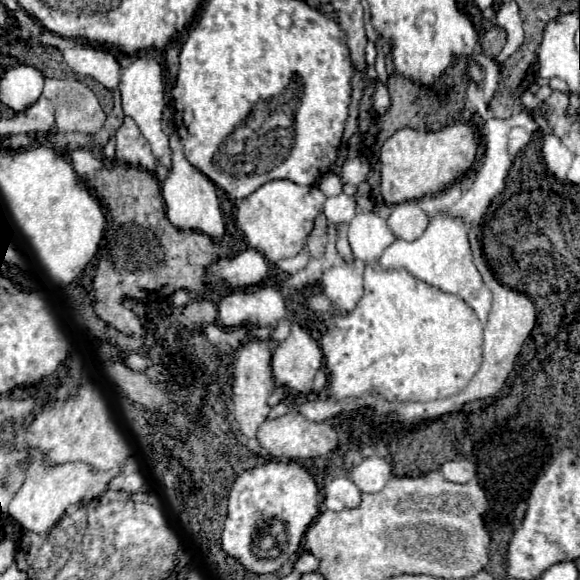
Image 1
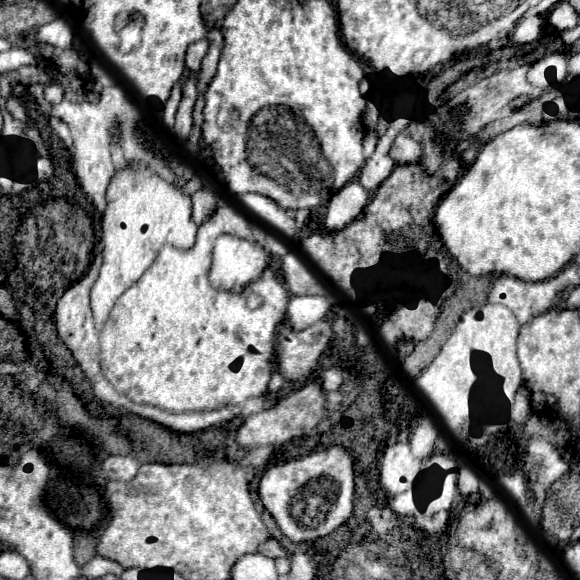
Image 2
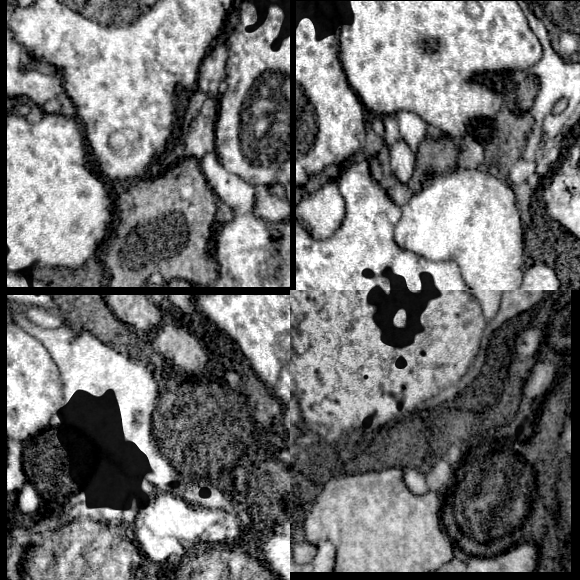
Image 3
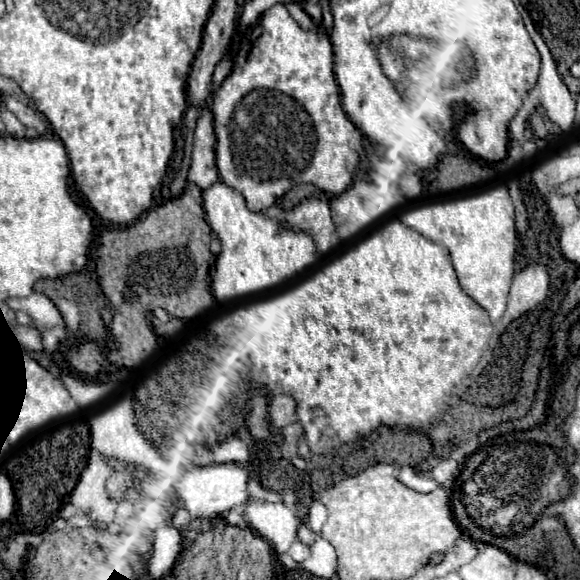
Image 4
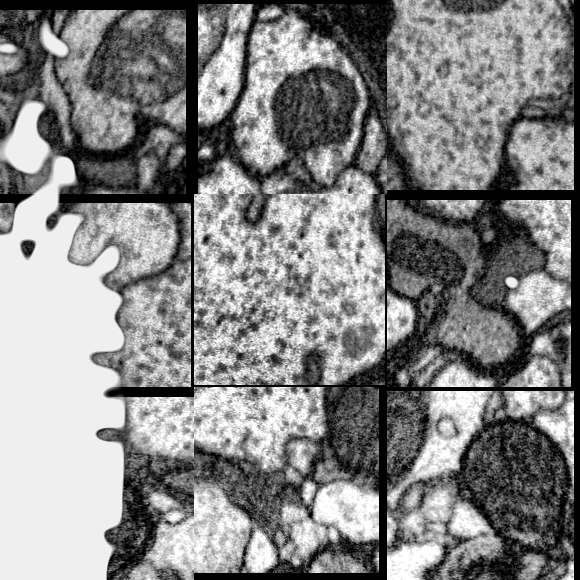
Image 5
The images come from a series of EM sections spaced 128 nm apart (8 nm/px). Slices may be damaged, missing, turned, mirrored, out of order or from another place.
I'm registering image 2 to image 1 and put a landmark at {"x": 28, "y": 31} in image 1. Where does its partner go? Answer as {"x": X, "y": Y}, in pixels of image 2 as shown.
{"x": 538, "y": 18}

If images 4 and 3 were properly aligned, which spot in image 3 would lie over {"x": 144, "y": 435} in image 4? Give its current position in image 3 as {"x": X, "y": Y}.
{"x": 155, "y": 456}

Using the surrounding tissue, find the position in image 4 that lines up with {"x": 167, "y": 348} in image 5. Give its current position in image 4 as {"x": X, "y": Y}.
{"x": 401, "y": 317}

